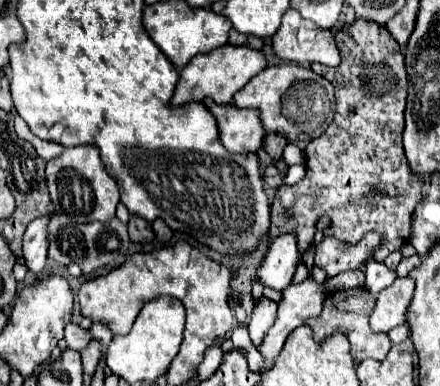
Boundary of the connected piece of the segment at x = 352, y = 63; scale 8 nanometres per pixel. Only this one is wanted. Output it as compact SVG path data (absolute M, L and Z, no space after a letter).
M362 18L354 20L354 24L346 24L336 34L336 44L340 48L342 62L336 68L324 64L312 64L312 70L334 84L336 90L336 114L334 122L326 128L326 132L312 140L306 154L306 178L294 186L282 186L276 192L272 202L272 226L270 238L274 234L282 234L286 230L294 230L298 234L298 242L302 252L313 243L317 231L316 222L322 216L332 220L332 236L344 240L348 244L358 244L368 232L380 234L380 248L374 250L374 260L384 262L384 258L400 250L404 242L410 240L410 224L416 204L422 200L422 178L412 172L404 148L402 148L402 130L404 130L404 108L408 94L408 76L404 68L404 54L390 38L390 32L384 26L374 26L372 22L362 22Z

